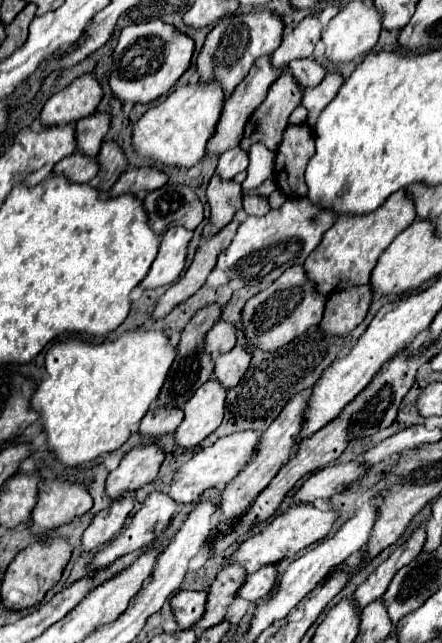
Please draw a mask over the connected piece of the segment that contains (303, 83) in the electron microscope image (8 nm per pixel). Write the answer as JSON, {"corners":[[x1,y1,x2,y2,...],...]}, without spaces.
{"corners":[[314,58,294,60,294,64,290,64,290,72,302,90,318,86,322,82,322,78,326,76,326,70,320,64,316,64]]}

